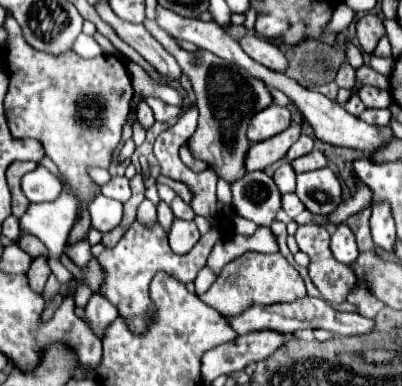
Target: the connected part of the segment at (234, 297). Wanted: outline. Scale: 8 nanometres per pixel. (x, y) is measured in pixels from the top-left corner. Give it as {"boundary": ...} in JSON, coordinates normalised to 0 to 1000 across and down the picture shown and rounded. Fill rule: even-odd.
{"boundary":[[[634,650],[604,655],[600,666],[565,681],[550,697],[540,728],[520,744],[520,754],[495,764],[495,775],[505,785],[515,785],[520,795],[540,801],[545,811],[555,811],[565,821],[600,816],[609,801],[619,801],[629,790],[719,785],[719,780],[734,780],[749,769],[759,769],[754,723],[739,707],[739,697],[714,681],[714,671],[699,655],[669,661],[669,655],[634,655]]]}

